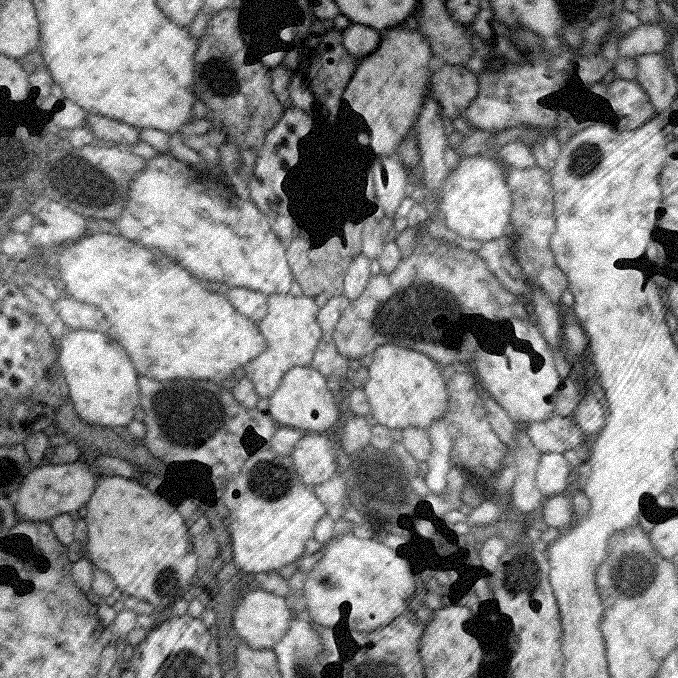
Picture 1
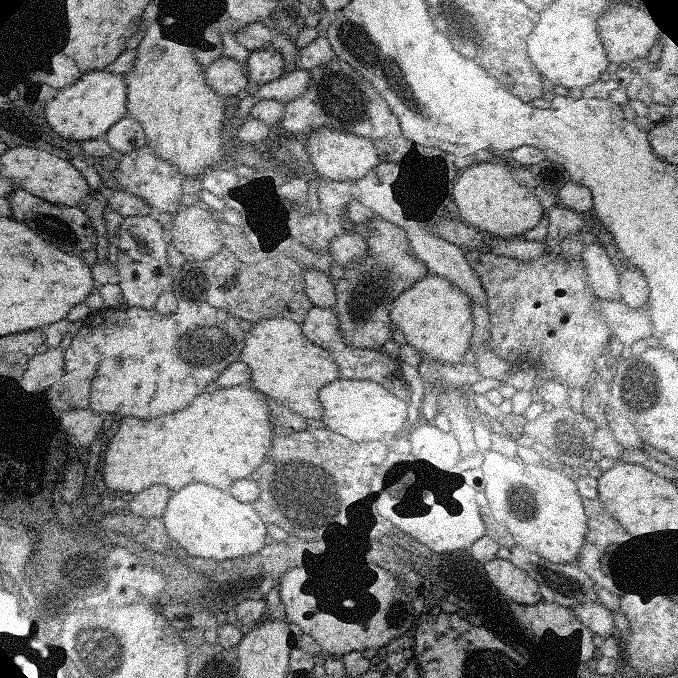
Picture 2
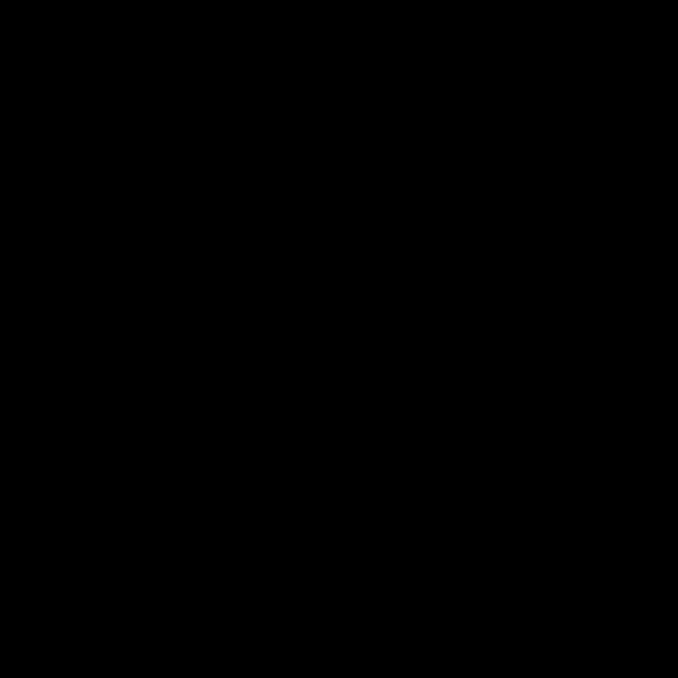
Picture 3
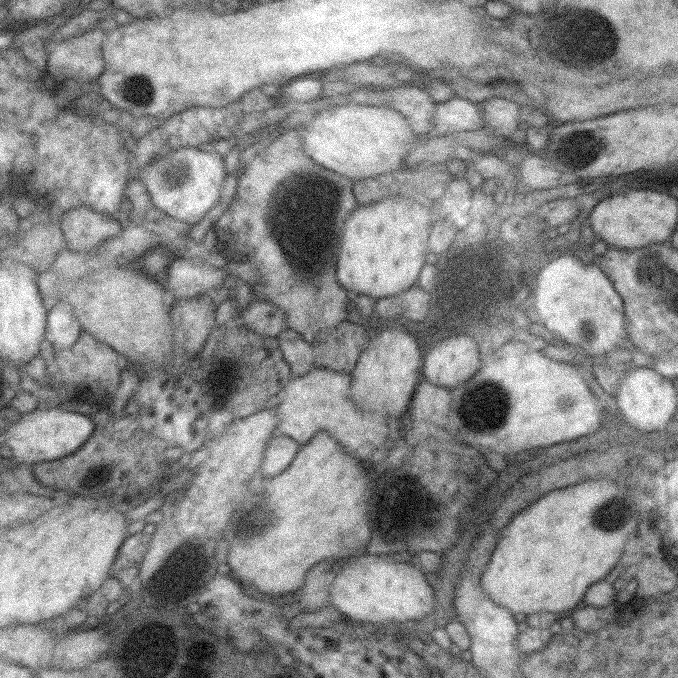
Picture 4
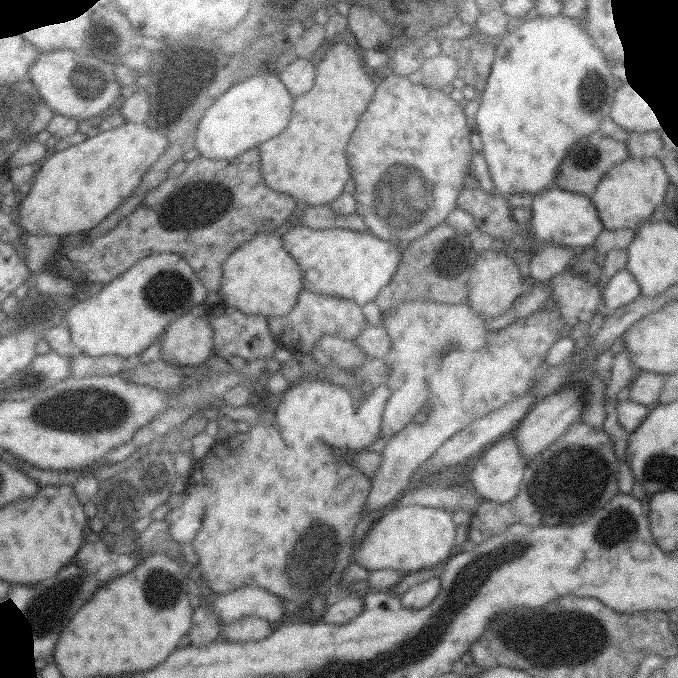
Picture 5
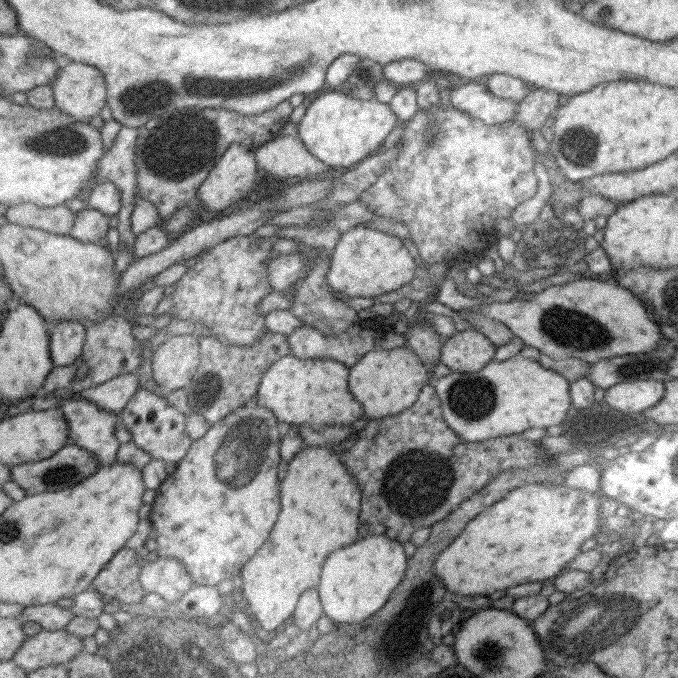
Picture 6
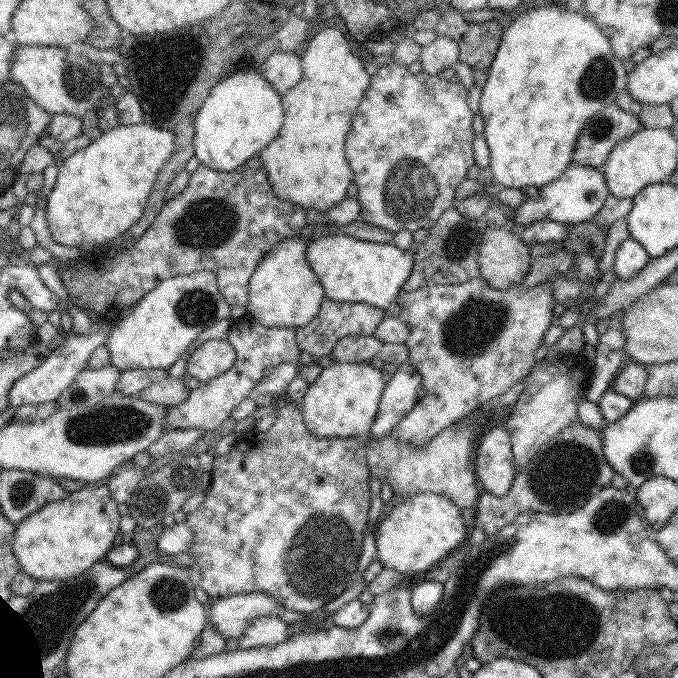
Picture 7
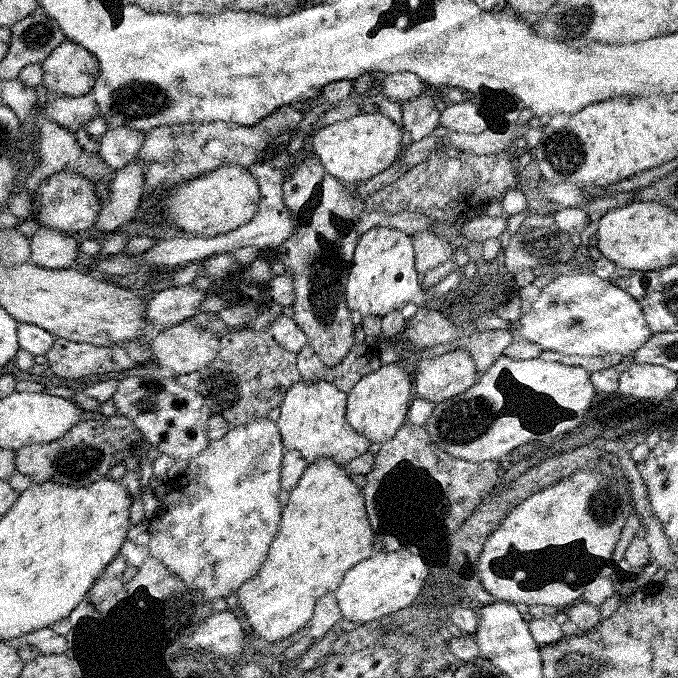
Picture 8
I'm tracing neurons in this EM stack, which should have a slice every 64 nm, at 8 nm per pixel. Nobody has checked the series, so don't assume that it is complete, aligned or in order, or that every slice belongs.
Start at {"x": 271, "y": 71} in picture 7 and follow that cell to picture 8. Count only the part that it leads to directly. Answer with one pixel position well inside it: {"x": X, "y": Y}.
{"x": 326, "y": 614}

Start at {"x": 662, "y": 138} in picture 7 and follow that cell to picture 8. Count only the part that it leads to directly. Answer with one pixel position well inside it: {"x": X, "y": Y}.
{"x": 26, "y": 418}

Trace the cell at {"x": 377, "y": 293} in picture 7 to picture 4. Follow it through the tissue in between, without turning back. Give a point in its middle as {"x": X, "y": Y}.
{"x": 316, "y": 403}

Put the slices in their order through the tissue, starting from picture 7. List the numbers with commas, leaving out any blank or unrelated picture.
7, 5, 6, 2, 8, 1, 4

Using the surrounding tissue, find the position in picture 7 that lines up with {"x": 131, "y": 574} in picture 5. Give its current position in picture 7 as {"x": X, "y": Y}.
{"x": 135, "y": 582}

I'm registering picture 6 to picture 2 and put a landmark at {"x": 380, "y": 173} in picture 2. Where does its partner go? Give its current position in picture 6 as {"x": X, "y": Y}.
{"x": 260, "y": 162}

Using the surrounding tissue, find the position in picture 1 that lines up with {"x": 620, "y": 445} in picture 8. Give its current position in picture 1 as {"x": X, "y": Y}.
{"x": 207, "y": 586}

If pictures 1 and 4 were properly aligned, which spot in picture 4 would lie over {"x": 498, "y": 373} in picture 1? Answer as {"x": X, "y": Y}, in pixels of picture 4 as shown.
{"x": 357, "y": 154}

